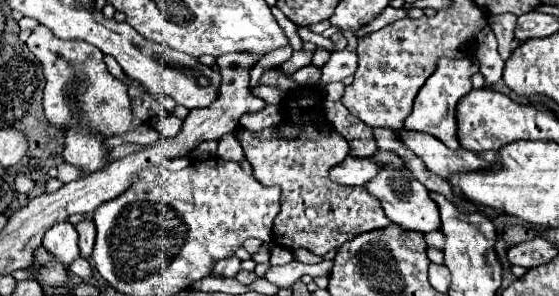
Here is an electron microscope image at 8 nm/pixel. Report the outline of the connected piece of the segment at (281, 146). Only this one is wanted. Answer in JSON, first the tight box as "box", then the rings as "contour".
{"box":[233,87,391,255],"contour":[[[307,87],[283,99],[283,123],[303,125],[303,131],[295,139],[281,137],[277,127],[261,131],[237,127],[233,131],[243,147],[245,159],[253,167],[253,177],[263,185],[279,185],[283,189],[281,213],[273,227],[273,243],[289,251],[309,249],[315,255],[325,255],[359,233],[383,229],[391,223],[381,209],[379,199],[365,187],[345,187],[329,179],[329,169],[345,161],[349,143],[327,121],[323,101],[325,95],[321,87]]]}

